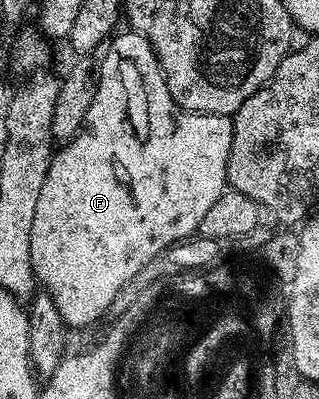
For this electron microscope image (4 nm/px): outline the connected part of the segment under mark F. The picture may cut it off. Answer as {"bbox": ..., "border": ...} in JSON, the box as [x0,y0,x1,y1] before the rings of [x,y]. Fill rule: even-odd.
{"bbox":[30,32,233,328],"border":[[[133,32],[125,33],[115,33],[105,47],[106,55],[103,56],[102,62],[100,61],[98,71],[96,100],[92,100],[88,108],[86,122],[82,125],[82,129],[69,142],[59,145],[53,151],[48,176],[44,180],[44,188],[40,188],[40,200],[36,200],[36,216],[32,220],[30,248],[34,277],[41,285],[42,282],[46,285],[43,286],[44,293],[52,296],[56,308],[60,308],[60,316],[70,328],[90,326],[106,309],[110,310],[121,289],[132,280],[136,272],[140,271],[148,260],[166,246],[189,239],[197,231],[200,220],[204,220],[204,215],[212,209],[212,204],[216,204],[216,200],[220,200],[222,193],[228,189],[226,169],[228,156],[232,152],[233,117],[192,114],[188,110],[183,110],[181,106],[177,106],[168,92],[168,84],[164,80],[152,44],[148,44],[144,36]]]}

